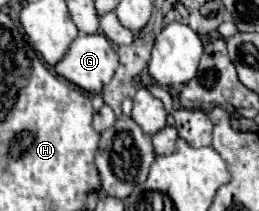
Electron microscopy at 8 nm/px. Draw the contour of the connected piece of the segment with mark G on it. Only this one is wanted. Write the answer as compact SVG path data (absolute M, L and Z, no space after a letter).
M80 34L54 70L82 90L98 94L110 82L116 66L118 54L104 34Z

